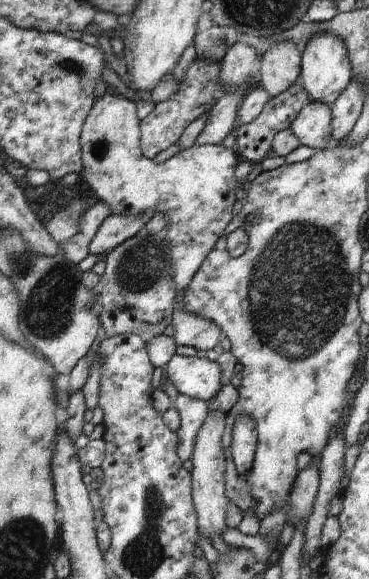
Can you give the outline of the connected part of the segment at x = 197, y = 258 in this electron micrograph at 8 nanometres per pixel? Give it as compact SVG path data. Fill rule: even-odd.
M108 89L102 97L97 99L82 131L81 144L83 155L83 169L81 173L98 198L108 203L116 215L146 215L146 213L162 213L166 217L166 243L170 245L170 255L174 261L174 283L177 287L177 295L173 313L173 338L177 345L193 347L194 349L207 351L218 343L220 329L212 321L202 319L198 315L188 313L182 309L182 298L189 287L201 263L205 261L206 254L214 247L218 237L230 219L233 218L232 204L235 201L236 180L234 168L238 161L233 149L220 144L195 145L186 151L176 152L164 163L156 163L141 150L141 120L136 115L136 102L126 99L122 95L116 95L116 91Z

